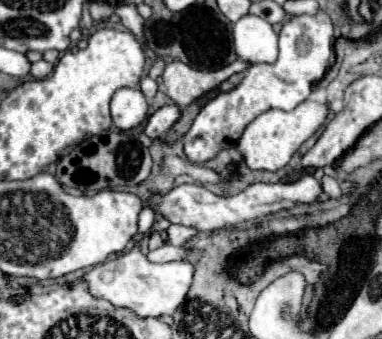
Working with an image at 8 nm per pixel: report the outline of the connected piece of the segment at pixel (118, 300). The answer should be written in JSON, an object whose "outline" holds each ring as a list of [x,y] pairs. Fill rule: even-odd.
{"outline":[[[134,247],[132,251],[86,271],[82,281],[88,283],[92,297],[106,299],[114,307],[130,309],[138,317],[162,317],[172,315],[184,303],[184,297],[192,283],[192,271],[194,267],[188,261],[172,261],[160,265],[150,263],[140,253],[140,249]]]}

